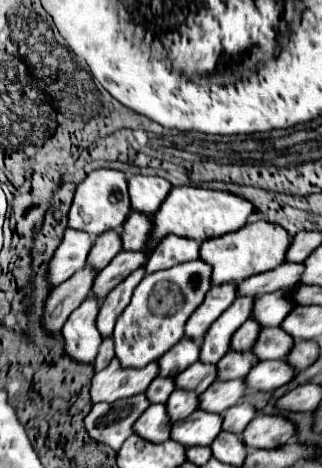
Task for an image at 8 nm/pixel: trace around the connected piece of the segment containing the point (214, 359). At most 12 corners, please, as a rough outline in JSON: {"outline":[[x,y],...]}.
{"outline":[[239,295],[209,327],[201,363],[219,363],[235,331],[253,315],[255,297]]}

